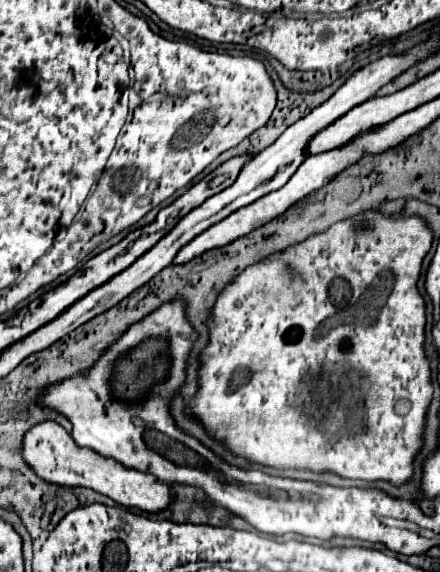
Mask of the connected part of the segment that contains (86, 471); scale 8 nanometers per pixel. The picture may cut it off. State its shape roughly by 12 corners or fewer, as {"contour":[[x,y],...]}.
{"contour":[[54,421],[26,433],[24,459],[48,483],[90,487],[160,513],[168,483],[128,469]]}

